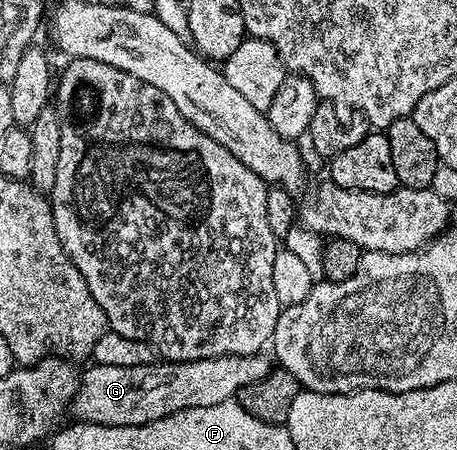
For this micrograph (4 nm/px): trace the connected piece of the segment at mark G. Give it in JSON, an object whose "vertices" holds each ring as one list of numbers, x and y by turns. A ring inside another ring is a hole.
{"vertices":[[267,353,247,354,246,356,218,356,203,358,189,362,169,362,154,360,138,368,114,368,113,366,89,365,89,370,79,375,76,395,72,398,70,414,77,423,89,422,99,426,141,426,154,420,162,420,166,416,174,416,174,412,182,412,186,408,210,408,210,404,222,404,235,399,237,392,246,384,254,384,254,380,262,380,270,369]]}

